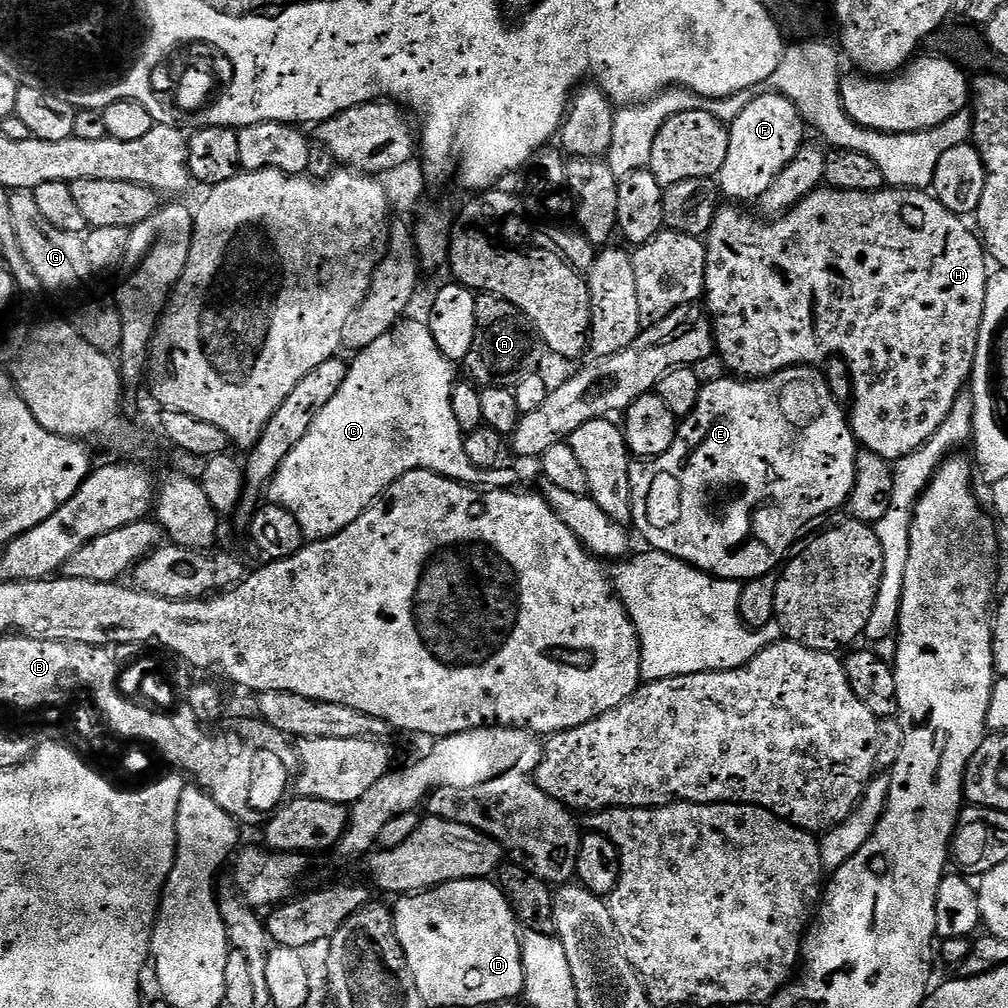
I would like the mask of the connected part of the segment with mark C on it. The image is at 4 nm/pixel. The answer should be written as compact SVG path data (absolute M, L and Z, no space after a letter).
M423 319L407 320L353 355L356 357L348 364L346 382L342 382L338 394L318 410L318 418L310 422L302 442L286 454L276 477L266 489L269 501L282 505L298 518L298 526L302 526L309 541L324 540L350 526L350 522L379 500L395 480L416 468L450 479L460 476L460 484L466 480L479 480L476 488L480 490L511 489L515 485L512 484L516 480L515 474L505 466L495 470L479 468L466 458L465 433L461 432L452 409L452 389L458 380L457 365L438 350L434 334L430 334Z

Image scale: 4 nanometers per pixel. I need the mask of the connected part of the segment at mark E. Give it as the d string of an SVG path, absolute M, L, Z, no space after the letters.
M812 366L784 368L774 373L773 376L765 376L762 380L725 378L701 387L698 406L694 406L692 413L679 421L676 430L678 443L674 449L674 455L665 459L663 463L652 458L645 459L637 463L632 470L632 503L637 509L648 507L644 516L635 517L634 528L637 528L652 543L649 545L655 551L685 560L692 567L699 568L700 571L710 576L718 576L721 580L747 582L768 573L775 573L781 567L785 557L789 555L788 547L799 538L800 531L807 524L814 523L819 516L824 516L827 512L834 511L835 508L843 509L847 505L848 495L852 493L856 477L856 453L858 451L856 436L852 432L845 409L844 412L840 409L840 404L832 397L827 382L816 372L819 371Z

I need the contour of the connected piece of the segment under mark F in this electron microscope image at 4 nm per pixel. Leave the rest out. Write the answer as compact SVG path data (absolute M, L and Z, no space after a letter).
M771 90L765 92L765 96L753 95L750 106L746 106L746 110L742 110L742 114L738 114L736 121L728 128L726 162L722 162L718 188L727 199L729 196L732 199L729 201L732 202L759 201L760 196L766 194L766 190L770 190L774 178L778 178L778 174L782 174L782 170L792 161L794 154L798 154L798 150L806 143L806 137L804 137L806 125L800 116L800 111L794 106L794 102L784 96L779 96L777 92Z

